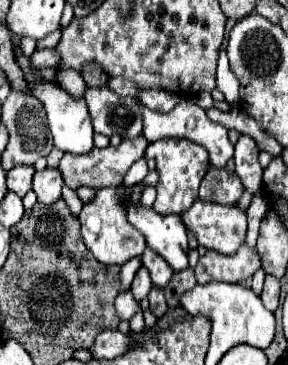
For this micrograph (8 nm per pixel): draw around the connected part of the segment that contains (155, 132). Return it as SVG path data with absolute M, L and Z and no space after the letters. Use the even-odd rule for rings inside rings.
M135 99L135 101L137 101L137 105L139 105L141 115L143 115L143 121L145 121L145 131L143 131L143 135L145 135L147 141L159 141L159 139L163 139L163 137L187 137L189 141L197 141L199 145L203 145L203 147L207 149L207 153L209 153L211 165L215 165L215 167L219 167L219 169L223 169L223 167L229 163L229 159L233 159L233 145L231 145L229 139L227 139L227 129L225 129L223 125L219 125L219 123L209 121L207 115L205 115L205 111L203 111L201 107L197 107L197 105L193 103L193 99L181 99L181 101L175 105L175 109L173 109L171 113L165 113L165 115L147 109L147 107L141 103L141 99Z

